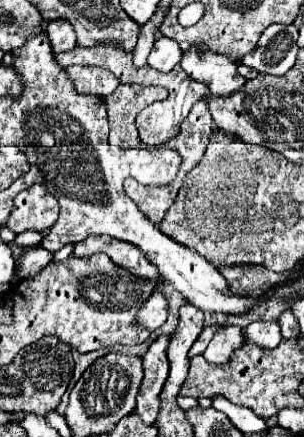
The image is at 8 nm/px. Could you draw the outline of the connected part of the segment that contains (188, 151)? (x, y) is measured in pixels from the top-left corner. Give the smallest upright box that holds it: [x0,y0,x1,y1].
[167,101,213,179]

